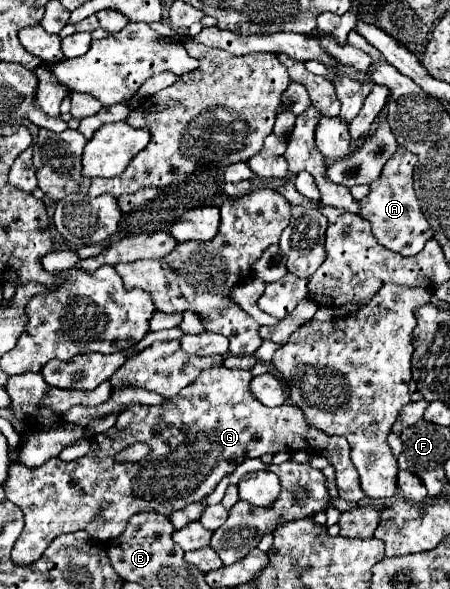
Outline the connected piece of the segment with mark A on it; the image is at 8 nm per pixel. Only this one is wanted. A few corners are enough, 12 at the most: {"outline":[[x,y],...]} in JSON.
{"outline":[[405,147],[359,201],[377,241],[417,255],[433,239]]}

